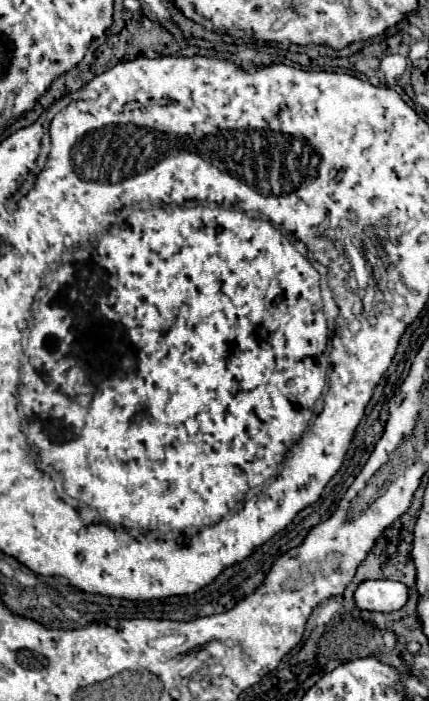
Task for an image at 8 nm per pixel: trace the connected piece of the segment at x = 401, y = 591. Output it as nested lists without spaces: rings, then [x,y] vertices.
[[[363,581],[355,591],[355,603],[367,611],[397,611],[409,599],[409,589],[399,581]]]

